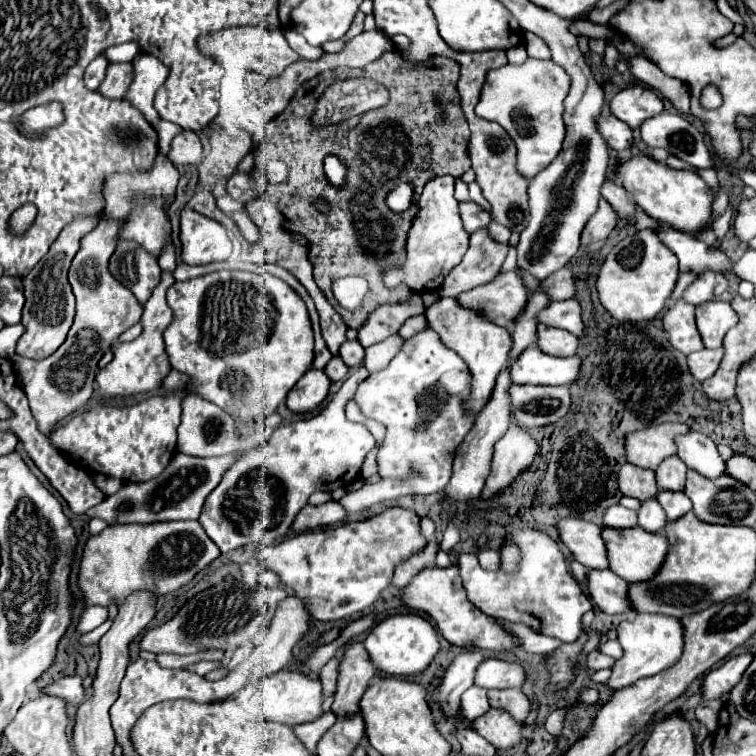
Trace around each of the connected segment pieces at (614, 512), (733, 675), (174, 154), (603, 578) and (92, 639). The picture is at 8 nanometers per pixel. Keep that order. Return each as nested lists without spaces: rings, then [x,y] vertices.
[[[614,505],[606,511],[602,527],[614,527],[614,529],[628,529],[628,527],[636,527],[636,511],[630,511],[622,505]]]
[[[744,653],[744,655],[738,655],[738,657],[730,657],[724,665],[710,671],[702,681],[700,703],[718,701],[724,693],[728,693],[740,681],[740,677],[746,671],[746,667],[750,665],[750,661],[752,661],[752,655]]]
[[[180,131],[174,139],[172,139],[172,149],[170,149],[170,161],[174,165],[198,165],[204,159],[204,149],[202,143],[198,139],[198,135],[194,131]]]
[[[610,569],[592,571],[588,579],[588,591],[592,601],[596,603],[596,607],[600,607],[600,611],[610,615],[632,611],[632,603],[628,599],[628,587],[630,583],[614,575]]]
[[[108,619],[108,621],[106,621],[106,623],[102,623],[100,627],[82,635],[79,639],[80,643],[82,645],[98,644],[102,636],[110,629],[110,625],[112,625],[112,621]]]

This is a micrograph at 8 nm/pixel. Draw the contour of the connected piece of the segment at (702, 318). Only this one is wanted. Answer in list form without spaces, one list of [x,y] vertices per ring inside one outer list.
[[[708,301],[696,307],[696,327],[702,335],[704,347],[718,349],[722,347],[724,335],[738,323],[736,311],[730,303]]]

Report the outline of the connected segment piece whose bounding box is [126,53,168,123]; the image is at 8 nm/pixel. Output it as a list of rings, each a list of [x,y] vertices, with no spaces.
[[[140,53],[134,61],[134,83],[130,85],[130,91],[126,93],[126,99],[144,113],[144,117],[154,123],[158,121],[158,113],[152,107],[154,103],[154,95],[158,91],[158,87],[166,81],[168,77],[168,67],[158,61],[154,55],[146,55]]]

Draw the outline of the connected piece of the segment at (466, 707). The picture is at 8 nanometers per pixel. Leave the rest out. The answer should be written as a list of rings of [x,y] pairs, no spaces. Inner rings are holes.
[[[472,685],[468,691],[462,695],[462,711],[466,715],[466,721],[474,721],[480,715],[484,715],[490,709],[488,703],[488,691],[484,687]]]

